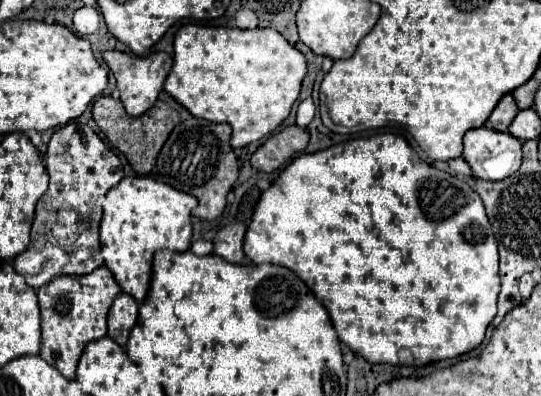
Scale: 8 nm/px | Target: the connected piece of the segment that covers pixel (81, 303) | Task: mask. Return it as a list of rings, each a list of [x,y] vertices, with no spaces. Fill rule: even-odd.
[[[106,267],[94,269],[90,275],[76,277],[80,289],[76,293],[54,293],[50,285],[38,289],[40,313],[42,313],[42,347],[40,357],[54,365],[66,379],[74,379],[78,359],[84,347],[96,339],[102,339],[108,331],[106,317],[114,297],[120,293],[120,285]]]

